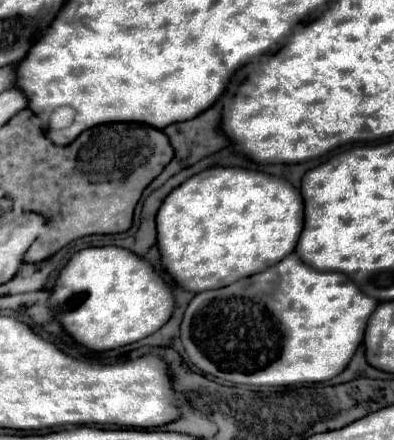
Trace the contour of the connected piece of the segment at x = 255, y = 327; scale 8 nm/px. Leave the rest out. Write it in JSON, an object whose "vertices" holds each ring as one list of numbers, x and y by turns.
{"vertices":[[289,254,267,272,197,294,185,310,181,342,203,374,231,384,327,382,351,362,377,304,347,274,319,272]]}

